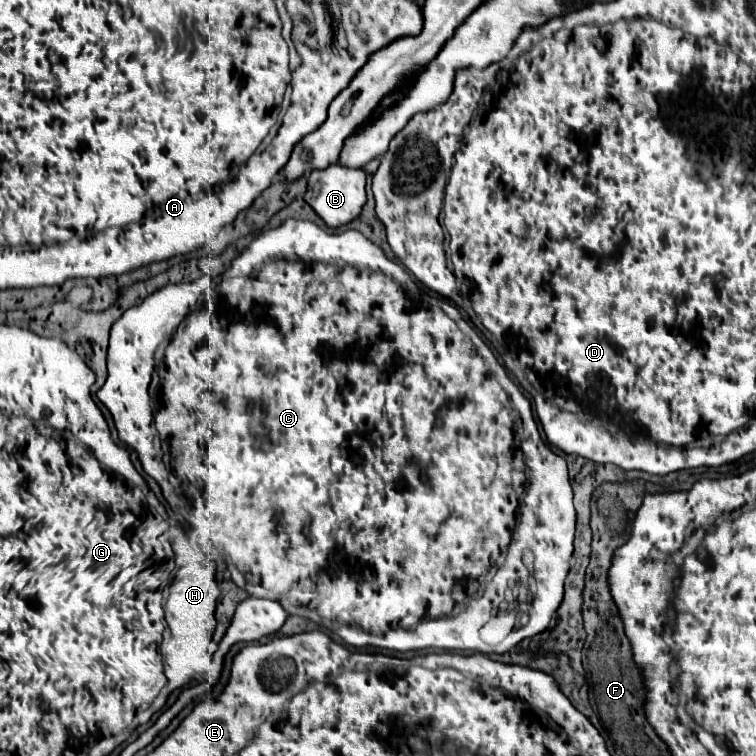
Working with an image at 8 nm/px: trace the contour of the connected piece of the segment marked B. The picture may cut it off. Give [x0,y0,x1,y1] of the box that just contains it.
[304,164,366,228]

